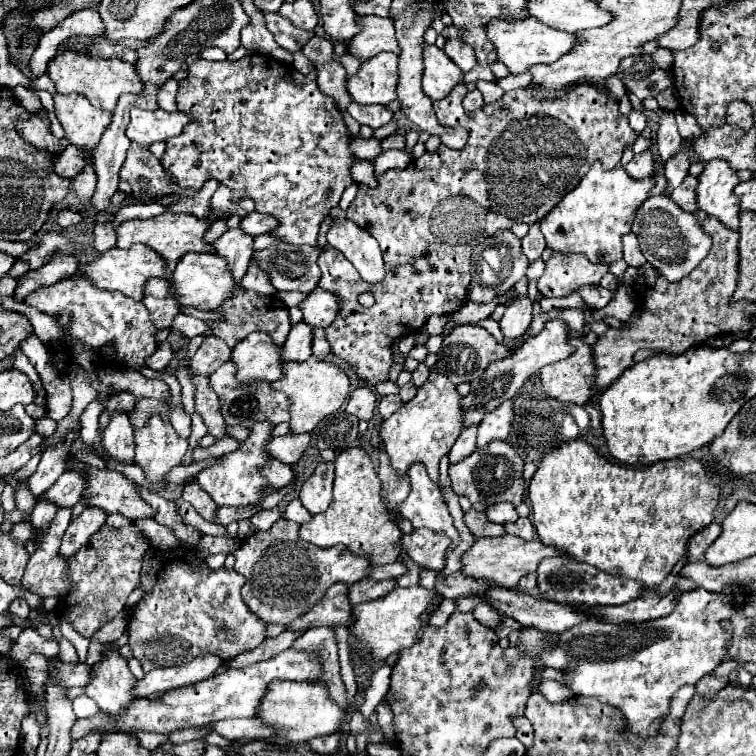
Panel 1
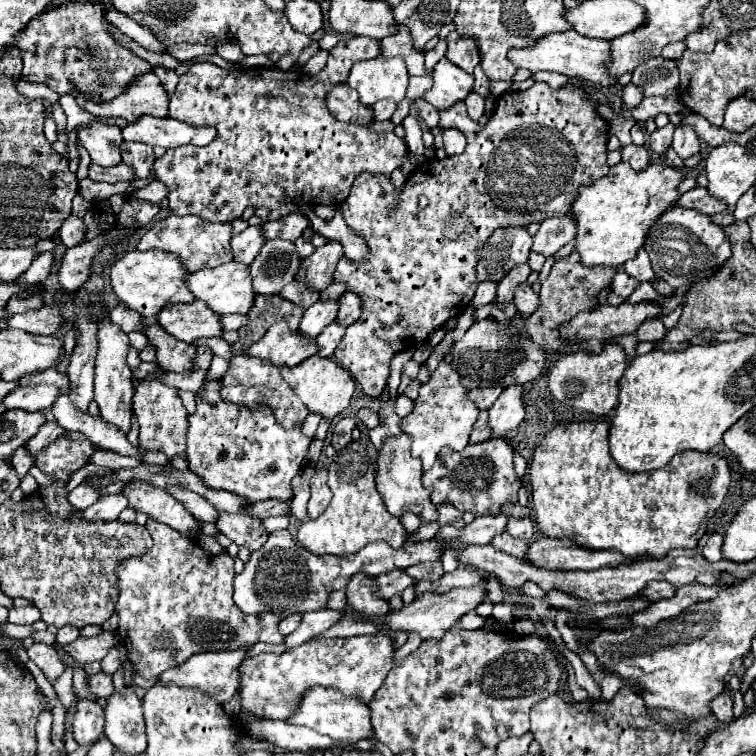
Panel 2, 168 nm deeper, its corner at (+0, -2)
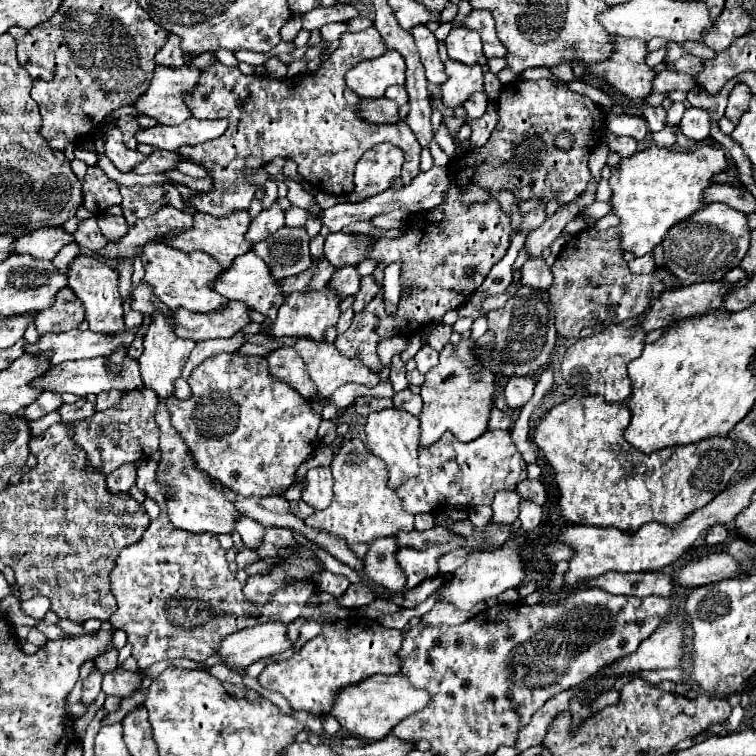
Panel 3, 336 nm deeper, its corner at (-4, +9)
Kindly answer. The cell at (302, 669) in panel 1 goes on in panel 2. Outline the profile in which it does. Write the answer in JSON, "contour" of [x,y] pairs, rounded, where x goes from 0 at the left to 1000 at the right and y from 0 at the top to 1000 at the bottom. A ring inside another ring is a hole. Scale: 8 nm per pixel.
{"contour":[[[508,837],[476,840],[458,845],[421,845],[405,848],[397,856],[381,858],[373,866],[344,864],[331,869],[317,882],[317,930],[320,940],[378,954],[397,935],[402,914],[426,906],[442,909],[458,922],[476,922],[489,927],[511,898],[521,869],[521,845]]]}

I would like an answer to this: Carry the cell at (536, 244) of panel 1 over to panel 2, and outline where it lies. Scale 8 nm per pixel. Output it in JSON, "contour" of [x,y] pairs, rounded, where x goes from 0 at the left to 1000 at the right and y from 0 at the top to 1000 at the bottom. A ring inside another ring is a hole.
{"contour":[[[735,287],[717,292],[712,308],[706,311],[704,332],[717,335],[720,340],[733,340],[733,335],[754,321],[762,313],[762,290],[759,287]]]}

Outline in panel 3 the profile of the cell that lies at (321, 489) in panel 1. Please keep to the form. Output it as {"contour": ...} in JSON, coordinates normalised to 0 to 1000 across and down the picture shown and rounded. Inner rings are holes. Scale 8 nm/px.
{"contour":[[[418,616],[410,619],[399,646],[399,661],[410,667],[415,675],[429,675],[439,664],[439,624],[437,616]]]}

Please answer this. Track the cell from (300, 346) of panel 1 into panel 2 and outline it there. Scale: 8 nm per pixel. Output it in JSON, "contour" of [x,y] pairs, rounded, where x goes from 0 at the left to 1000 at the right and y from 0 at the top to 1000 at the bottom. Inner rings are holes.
{"contour":[[[423,396],[413,406],[407,406],[402,411],[402,419],[399,419],[399,427],[397,427],[397,438],[402,443],[407,443],[410,448],[418,448],[423,443],[423,438],[444,422],[444,411],[447,411],[444,401],[447,398],[439,398],[439,396],[434,396],[434,398]]]}

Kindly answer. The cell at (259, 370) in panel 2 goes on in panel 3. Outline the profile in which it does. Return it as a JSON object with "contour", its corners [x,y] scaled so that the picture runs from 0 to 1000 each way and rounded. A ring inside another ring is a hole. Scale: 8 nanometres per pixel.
{"contour":[[[368,460],[357,468],[352,468],[352,476],[354,476],[357,497],[384,508],[397,524],[402,524],[407,529],[421,524],[418,511],[413,508],[407,492],[402,487],[402,479],[397,476],[397,468],[392,468],[389,460]]]}

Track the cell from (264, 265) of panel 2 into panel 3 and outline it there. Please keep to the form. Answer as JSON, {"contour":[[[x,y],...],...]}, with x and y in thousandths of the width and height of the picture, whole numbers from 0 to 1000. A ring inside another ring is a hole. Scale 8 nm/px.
{"contour":[[[373,299],[352,317],[336,323],[333,331],[354,349],[362,370],[376,370],[381,365],[394,365],[413,349],[407,320],[410,312],[402,302]]]}

